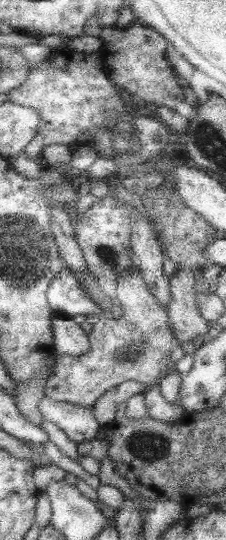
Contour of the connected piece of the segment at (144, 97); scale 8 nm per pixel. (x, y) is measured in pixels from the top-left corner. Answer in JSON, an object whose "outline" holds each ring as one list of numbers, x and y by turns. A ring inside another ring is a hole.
{"outline":[[133,21,124,28,102,28,98,37,102,39,102,68,107,78,128,92,134,100,142,105,162,105,172,110,183,102,181,87,164,54,167,42,158,32]]}

